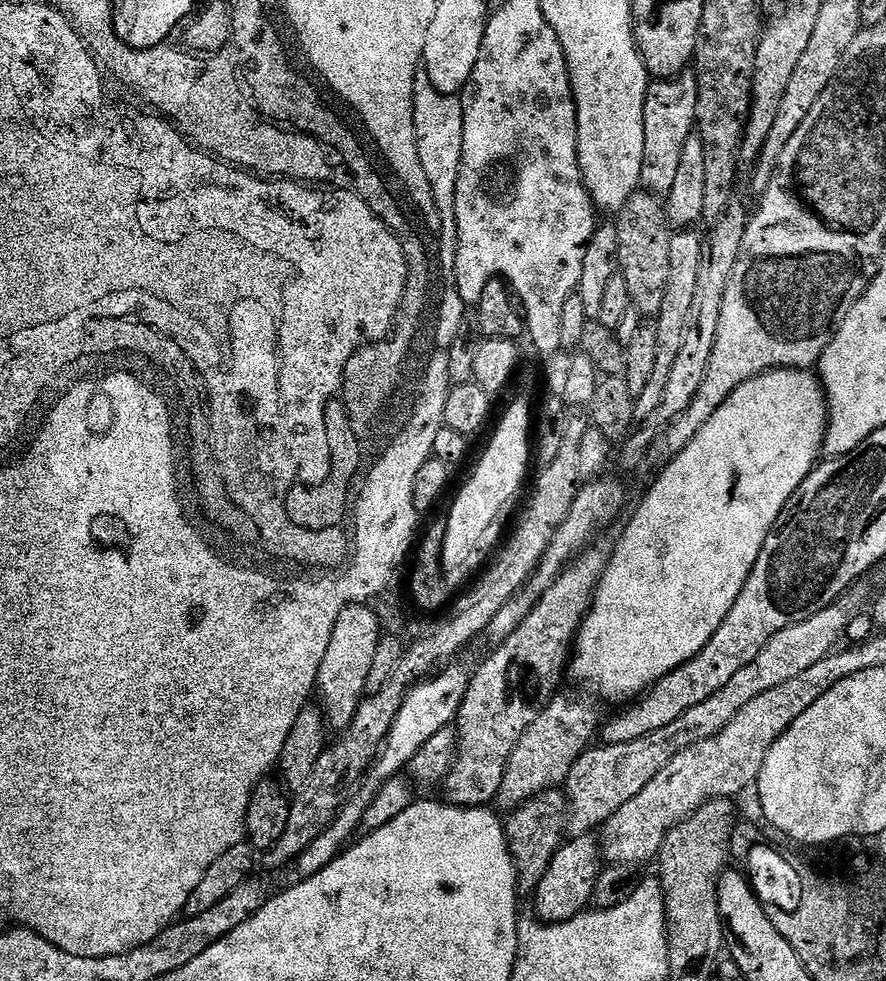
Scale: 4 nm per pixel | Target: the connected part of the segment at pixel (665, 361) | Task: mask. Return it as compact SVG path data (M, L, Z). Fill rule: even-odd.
M682 230L675 233L670 244L670 282L666 286L666 295L662 298L662 307L656 317L656 363L644 392L635 397L634 419L637 423L647 423L659 402L664 397L666 384L669 382L670 370L674 360L682 348L682 339L685 334L686 320L689 317L691 303L694 302L695 285L698 283L698 269L701 265L701 235L692 230Z

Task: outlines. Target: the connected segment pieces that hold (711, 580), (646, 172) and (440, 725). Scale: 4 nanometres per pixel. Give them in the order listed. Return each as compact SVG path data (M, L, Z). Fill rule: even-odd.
M772 369L762 375L748 379L734 390L730 398L714 412L714 416L702 426L698 434L687 444L683 451L677 453L665 466L658 480L644 496L644 501L636 508L636 513L628 520L620 541L615 541L608 565L600 584L596 588L596 597L592 600L592 608L580 623L580 631L576 633L574 647L570 652L570 676L580 684L585 684L596 696L608 696L612 704L627 705L645 695L648 689L655 686L671 671L690 662L699 654L707 643L714 638L718 626L726 622L726 614L738 602L738 594L742 594L742 586L746 586L746 578L750 578L750 570L754 570L754 562L758 562L758 554L762 554L762 546L778 522L786 502L796 495L802 482L812 469L817 467L824 450L824 438L828 426L828 403L823 385L819 377L805 369Z
M684 74L659 86L661 88L651 89L650 102L644 108L646 150L640 182L643 191L651 192L657 198L664 198L674 186L678 165L682 159L682 146L686 146L686 138L693 136L696 128L696 81L691 75Z
M452 672L449 676L444 675L437 675L427 682L420 682L409 688L379 756L376 757L367 776L363 779L368 783L368 792L378 792L386 781L392 777L399 777L422 746L425 746L427 740L455 721L456 713L460 711L460 704L464 701L466 676L460 672Z

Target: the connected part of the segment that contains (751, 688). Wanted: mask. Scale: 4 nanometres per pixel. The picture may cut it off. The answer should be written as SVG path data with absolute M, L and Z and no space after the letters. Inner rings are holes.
M849 591L826 610L814 614L806 622L798 622L796 625L774 634L774 638L770 638L770 642L766 642L766 646L762 646L762 654L758 654L758 658L754 658L754 662L750 662L750 666L738 671L738 674L734 675L734 678L727 682L722 690L718 690L706 702L701 702L693 709L686 710L680 718L671 722L670 726L654 730L649 736L638 738L637 741L625 744L601 743L600 748L592 746L588 751L582 753L581 757L574 762L566 783L569 811L567 831L572 836L587 836L595 833L615 812L622 810L622 806L626 806L626 802L630 802L630 798L634 798L634 794L641 792L645 788L646 782L650 782L650 778L654 778L654 774L658 774L658 770L667 766L670 758L674 758L682 750L694 746L698 742L706 742L706 738L717 736L723 728L730 726L730 722L734 722L734 714L738 714L738 710L742 710L742 706L754 702L754 698L758 698L758 694L766 694L766 690L774 690L774 686L782 686L782 682L790 682L790 678L802 674L802 670L810 670L808 664L814 666L814 662L832 655L834 649L839 645L836 643L839 642L840 636L842 640L851 621L865 607L863 606L863 594L856 591Z

